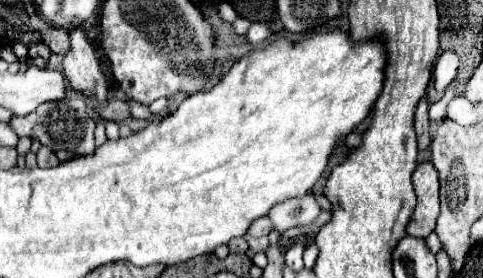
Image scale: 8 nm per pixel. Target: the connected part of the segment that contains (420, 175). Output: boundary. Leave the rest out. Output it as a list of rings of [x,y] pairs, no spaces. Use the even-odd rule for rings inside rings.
[[[431,162],[417,164],[413,172],[413,186],[417,206],[407,224],[407,234],[427,238],[435,230],[435,220],[439,216],[439,178]]]

